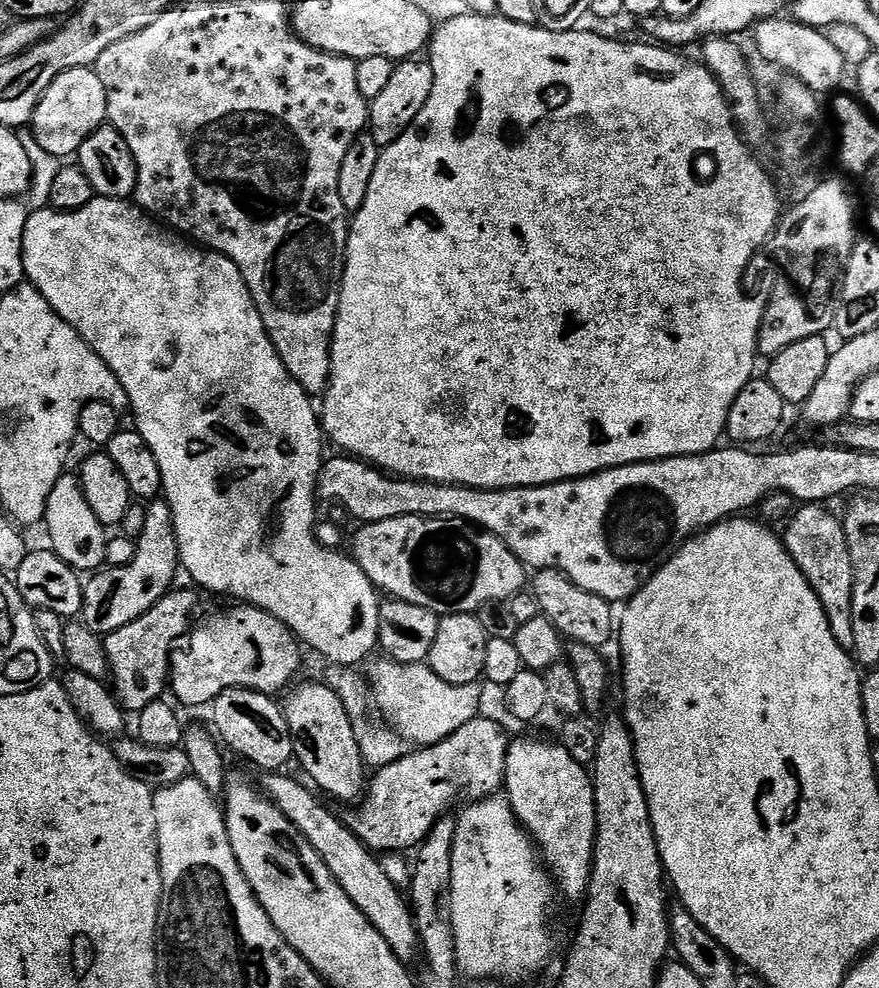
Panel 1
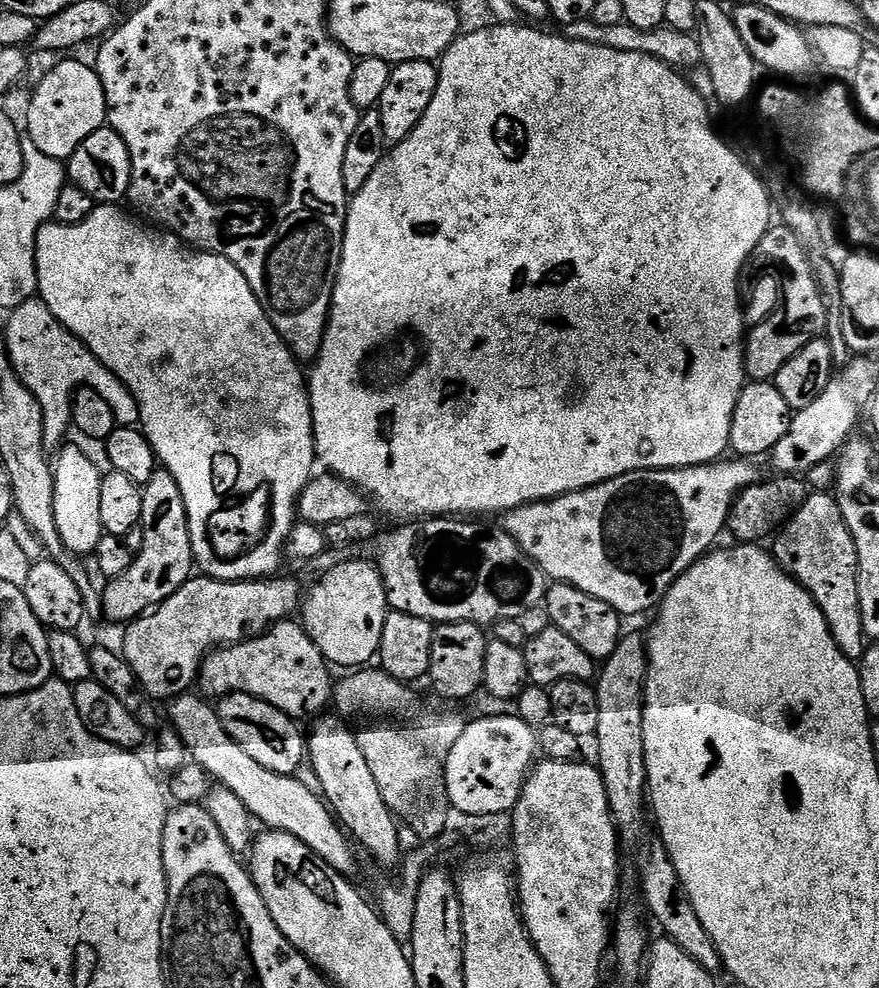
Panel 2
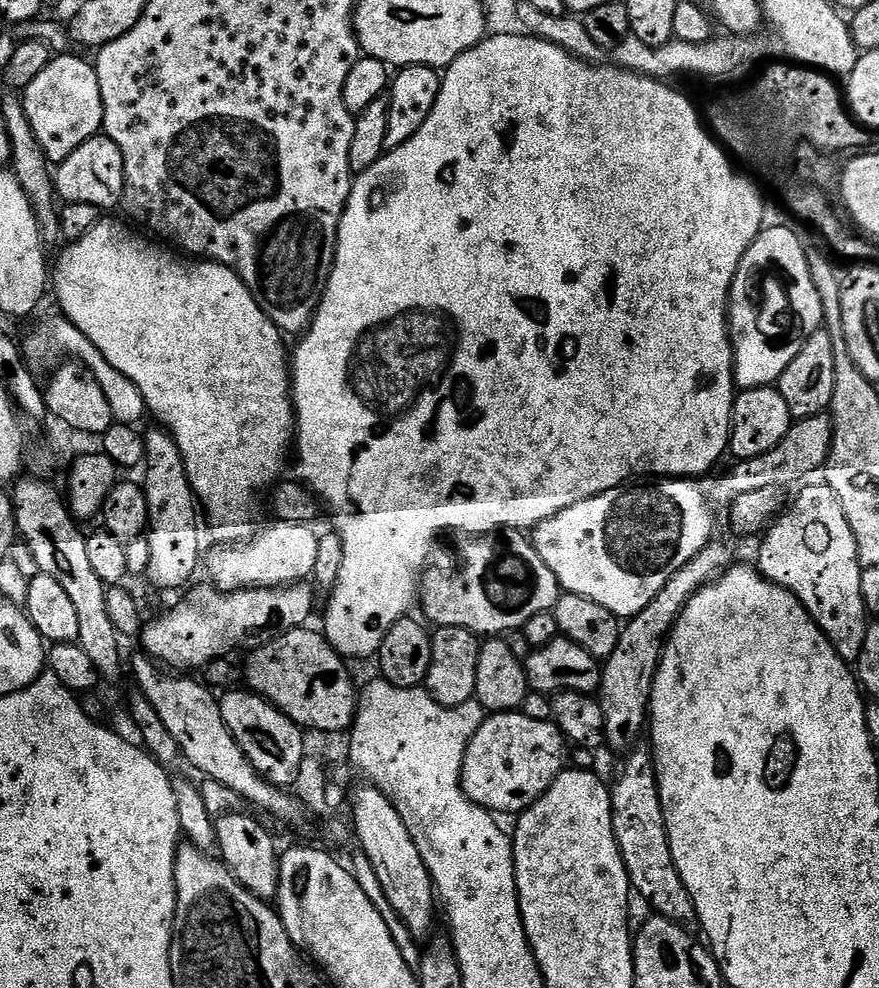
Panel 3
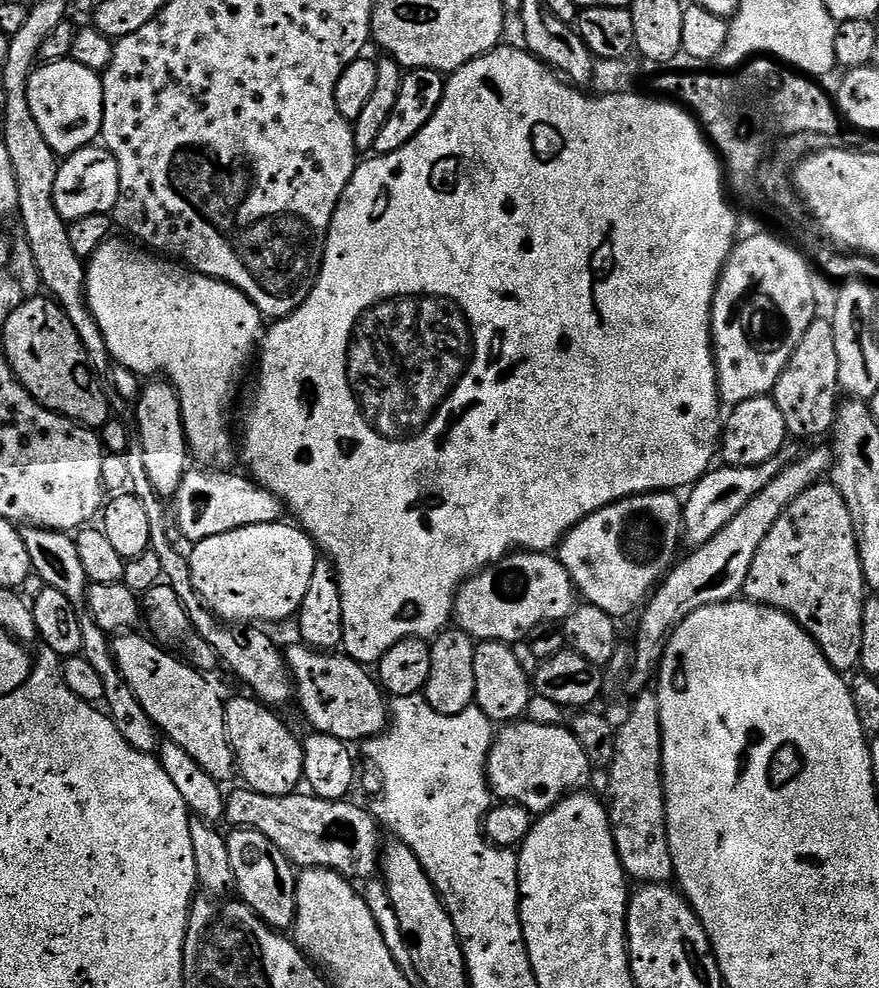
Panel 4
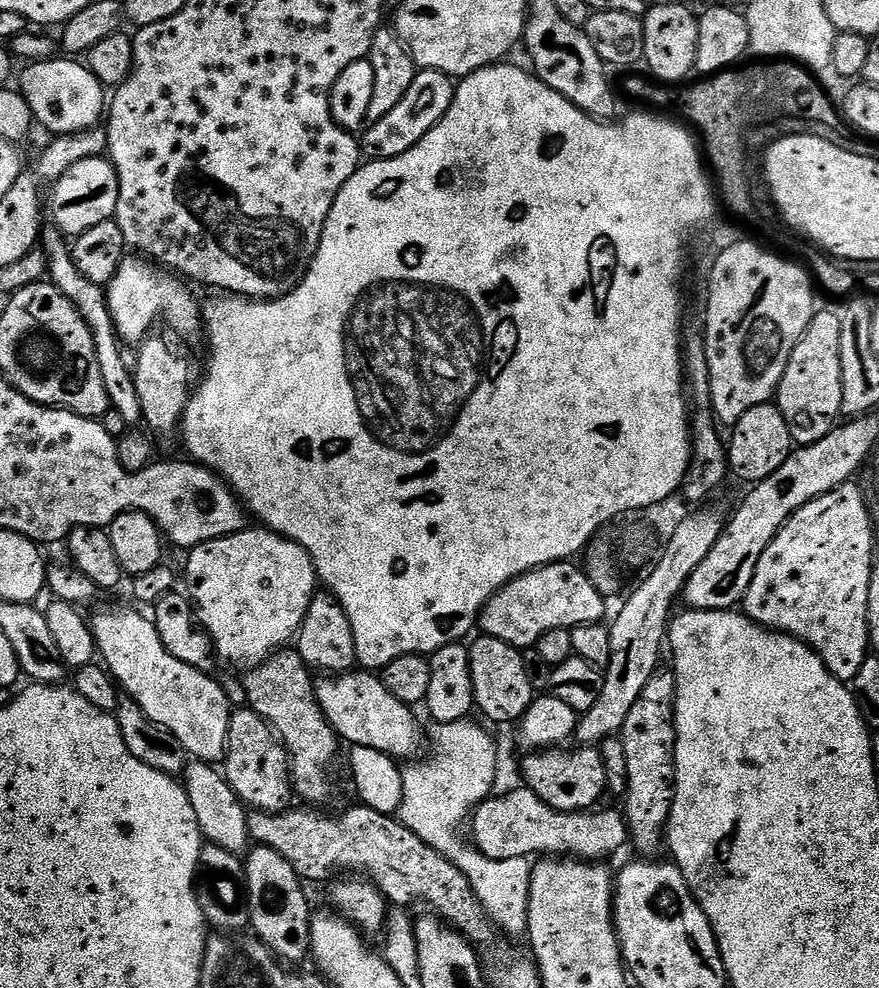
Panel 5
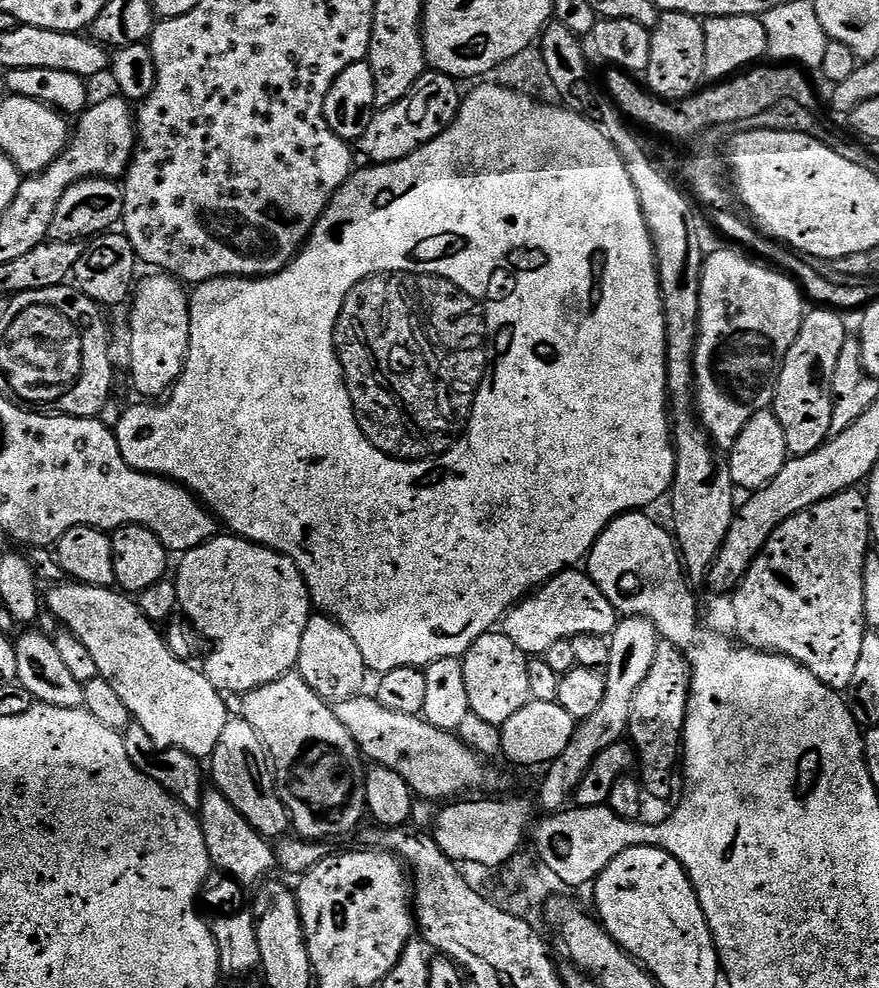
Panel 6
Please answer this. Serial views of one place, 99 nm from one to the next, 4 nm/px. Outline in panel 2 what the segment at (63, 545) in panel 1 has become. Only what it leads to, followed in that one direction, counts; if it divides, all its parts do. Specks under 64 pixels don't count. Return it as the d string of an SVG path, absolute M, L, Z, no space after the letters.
M70 443L63 445L60 456L53 465L54 482L54 518L58 525L58 534L68 550L79 555L95 553L98 542L106 534L102 526L102 514L98 502L102 498L99 468L88 456L83 456L79 448Z

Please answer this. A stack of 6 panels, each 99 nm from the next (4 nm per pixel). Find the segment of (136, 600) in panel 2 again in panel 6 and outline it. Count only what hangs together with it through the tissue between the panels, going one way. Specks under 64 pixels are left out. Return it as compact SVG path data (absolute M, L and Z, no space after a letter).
M148 275L152 276L135 285L130 300L132 317L128 320L128 328L132 333L128 336L128 368L132 371L132 384L140 395L137 397L164 398L184 373L190 346L190 296L185 285L175 276Z

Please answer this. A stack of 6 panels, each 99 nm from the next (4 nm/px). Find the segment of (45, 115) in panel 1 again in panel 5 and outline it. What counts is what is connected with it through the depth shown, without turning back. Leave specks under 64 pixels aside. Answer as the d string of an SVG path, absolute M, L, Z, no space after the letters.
M79 59L38 60L27 65L20 76L18 91L30 106L32 119L53 137L73 136L97 127L106 112L106 89Z

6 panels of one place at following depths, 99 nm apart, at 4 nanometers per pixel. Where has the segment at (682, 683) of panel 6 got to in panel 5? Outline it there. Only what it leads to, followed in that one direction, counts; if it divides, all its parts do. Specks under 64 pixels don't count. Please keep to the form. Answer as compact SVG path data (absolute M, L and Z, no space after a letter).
M661 666L642 686L642 694L638 694L638 702L630 706L630 714L626 714L626 722L619 732L619 738L626 752L626 780L628 785L622 797L622 813L628 827L631 847L637 848L644 858L655 857L655 852L665 843L665 830L668 827L668 815L672 809L672 789L676 775L674 749L676 747L676 674L671 667Z

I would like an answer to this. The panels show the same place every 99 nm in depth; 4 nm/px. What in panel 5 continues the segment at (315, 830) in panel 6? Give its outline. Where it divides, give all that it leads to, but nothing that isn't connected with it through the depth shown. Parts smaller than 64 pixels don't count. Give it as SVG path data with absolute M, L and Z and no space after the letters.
M281 650L243 673L247 707L257 712L288 751L292 790L308 806L328 806L335 794L332 767L342 741L316 701L313 673L296 650Z

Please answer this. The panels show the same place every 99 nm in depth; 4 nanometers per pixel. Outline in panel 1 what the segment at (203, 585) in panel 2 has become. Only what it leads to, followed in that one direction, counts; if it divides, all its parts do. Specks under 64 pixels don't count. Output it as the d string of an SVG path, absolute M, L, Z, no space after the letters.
M173 590L140 619L121 630L107 633L103 639L111 675L116 676L117 695L127 713L139 714L148 705L159 701L166 693L171 679L174 644L189 633L190 616L198 606L197 596L188 590Z

